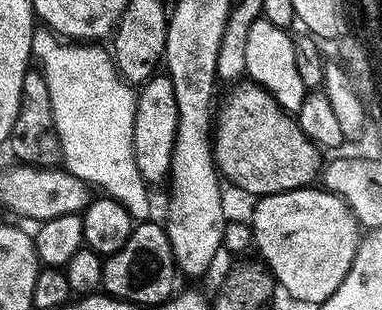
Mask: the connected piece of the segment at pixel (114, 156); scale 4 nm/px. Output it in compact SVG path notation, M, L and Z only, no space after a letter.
M37 29L33 33L33 59L41 59L39 67L45 72L47 89L51 89L53 126L59 133L64 168L88 185L103 188L102 192L106 196L119 200L128 208L134 222L148 222L152 218L153 205L147 191L148 184L138 171L134 151L138 96L134 88L117 72L112 54L101 47L104 46L78 45L76 42L66 41L48 29Z

